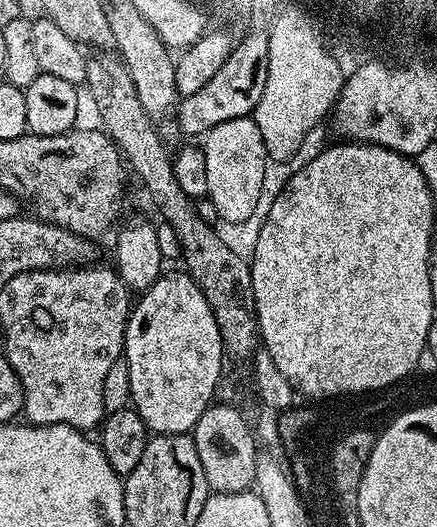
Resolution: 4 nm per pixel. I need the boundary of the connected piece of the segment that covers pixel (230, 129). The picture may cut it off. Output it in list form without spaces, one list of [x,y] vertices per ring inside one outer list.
[[[250,116],[227,120],[204,134],[203,141],[201,148],[207,164],[207,197],[211,199],[216,215],[233,225],[247,222],[261,201],[269,164],[258,125]]]

